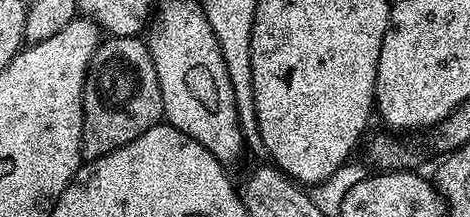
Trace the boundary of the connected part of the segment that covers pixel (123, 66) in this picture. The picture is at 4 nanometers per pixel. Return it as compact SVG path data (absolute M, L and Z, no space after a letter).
M138 37L103 38L94 50L82 90L83 160L99 159L136 141L162 118L162 94L149 46Z

